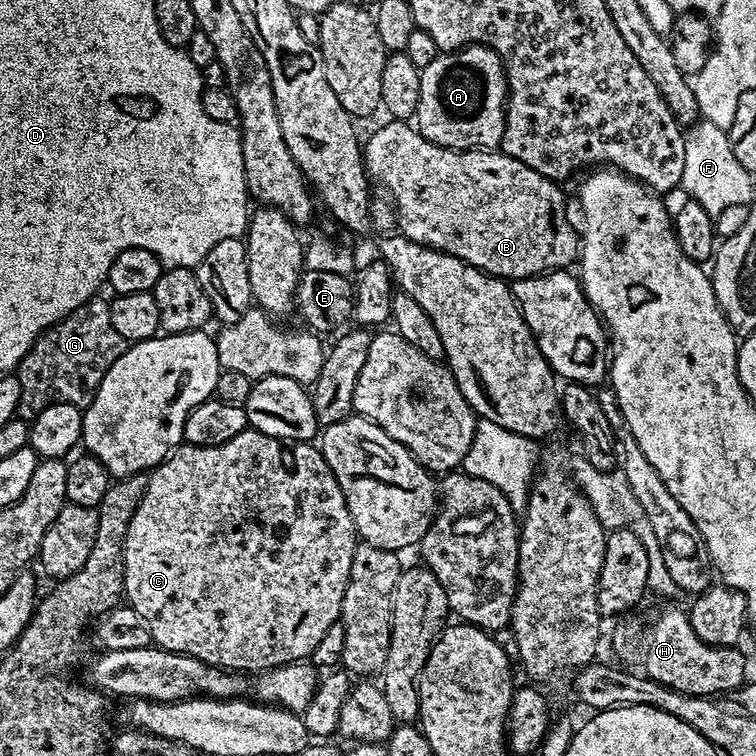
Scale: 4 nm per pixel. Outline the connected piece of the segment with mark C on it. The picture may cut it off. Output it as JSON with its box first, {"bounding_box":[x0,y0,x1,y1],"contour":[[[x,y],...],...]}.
{"bounding_box":[124,426,357,674],"contour":[[[251,426],[245,428],[242,434],[230,438],[230,442],[222,442],[222,446],[206,446],[203,448],[202,446],[194,446],[184,442],[168,459],[163,460],[157,468],[152,469],[146,486],[146,494],[142,494],[142,502],[138,502],[138,510],[134,510],[134,514],[130,518],[130,530],[126,534],[126,542],[124,543],[124,594],[126,604],[127,607],[138,610],[138,614],[142,614],[142,618],[148,623],[148,629],[152,635],[152,644],[157,648],[165,648],[167,652],[186,654],[187,656],[198,658],[210,666],[227,668],[233,672],[243,672],[245,674],[264,672],[267,668],[277,668],[283,664],[304,662],[311,657],[314,646],[318,646],[318,641],[326,635],[326,630],[330,630],[330,626],[334,626],[339,621],[342,598],[346,594],[346,586],[350,578],[350,562],[354,562],[354,550],[357,543],[356,527],[350,518],[350,510],[346,506],[346,498],[342,494],[342,486],[338,486],[338,478],[334,478],[326,458],[315,443],[296,442],[291,446],[285,447],[281,441],[270,438]]]}

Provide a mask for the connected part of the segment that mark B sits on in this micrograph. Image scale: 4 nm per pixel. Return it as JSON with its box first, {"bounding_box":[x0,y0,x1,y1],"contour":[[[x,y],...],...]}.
{"bounding_box":[363,119,580,282],"contour":[[[389,119],[387,123],[382,125],[369,140],[365,139],[363,141],[364,171],[368,173],[375,183],[377,180],[385,188],[381,189],[387,193],[392,203],[396,205],[399,235],[410,238],[427,248],[433,248],[439,252],[450,254],[454,258],[458,258],[462,262],[466,262],[470,266],[488,273],[490,276],[499,276],[505,282],[515,282],[527,276],[542,276],[546,272],[564,270],[577,263],[580,250],[578,232],[577,229],[576,232],[572,229],[572,224],[568,221],[568,208],[564,205],[564,192],[560,189],[563,187],[557,181],[538,174],[538,170],[530,170],[530,166],[518,162],[518,158],[510,158],[505,152],[499,150],[481,150],[479,148],[467,150],[443,148],[441,144],[430,142],[420,133],[420,129],[411,123],[393,119]]]}

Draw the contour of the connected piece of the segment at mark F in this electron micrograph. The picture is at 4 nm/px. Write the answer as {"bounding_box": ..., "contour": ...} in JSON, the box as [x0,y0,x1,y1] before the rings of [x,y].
{"bounding_box":[680,118,753,217],"contour":[[[702,118],[685,131],[684,149],[686,155],[680,179],[681,189],[687,197],[705,207],[712,217],[718,216],[727,206],[748,205],[753,201],[753,175],[735,157],[727,131]]]}

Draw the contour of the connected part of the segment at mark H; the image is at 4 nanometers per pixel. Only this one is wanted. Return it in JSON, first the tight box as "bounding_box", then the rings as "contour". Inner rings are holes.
{"bounding_box":[612,607,750,698],"contour":[[[683,607],[666,609],[656,624],[648,624],[645,628],[640,620],[628,620],[618,625],[612,636],[612,648],[616,651],[615,659],[623,667],[691,696],[716,698],[719,692],[735,693],[750,676],[748,660],[739,652],[741,649],[736,646],[719,648],[702,642],[702,638],[694,634],[694,626],[690,626]]]}

